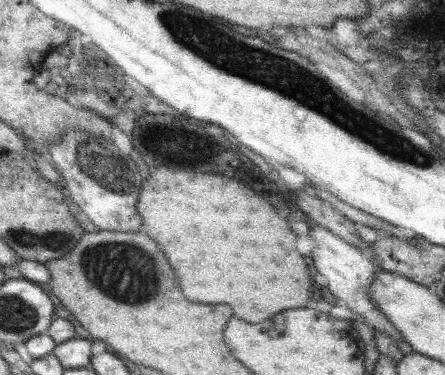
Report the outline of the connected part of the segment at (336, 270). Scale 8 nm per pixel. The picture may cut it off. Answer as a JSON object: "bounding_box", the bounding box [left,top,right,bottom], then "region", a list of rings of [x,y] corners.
{"bounding_box":[308,224,403,343],"region":[[[314,224],[308,232],[310,238],[314,242],[311,258],[315,262],[315,268],[321,272],[323,276],[328,278],[327,288],[330,292],[340,300],[340,302],[350,308],[357,314],[362,314],[365,320],[372,324],[372,328],[385,332],[397,343],[397,340],[403,339],[402,334],[393,326],[393,323],[376,307],[376,304],[368,296],[368,286],[372,281],[374,272],[379,268],[376,267],[371,258],[364,255],[361,249],[358,249],[350,242],[343,240],[334,232],[331,232],[324,226]]]}

